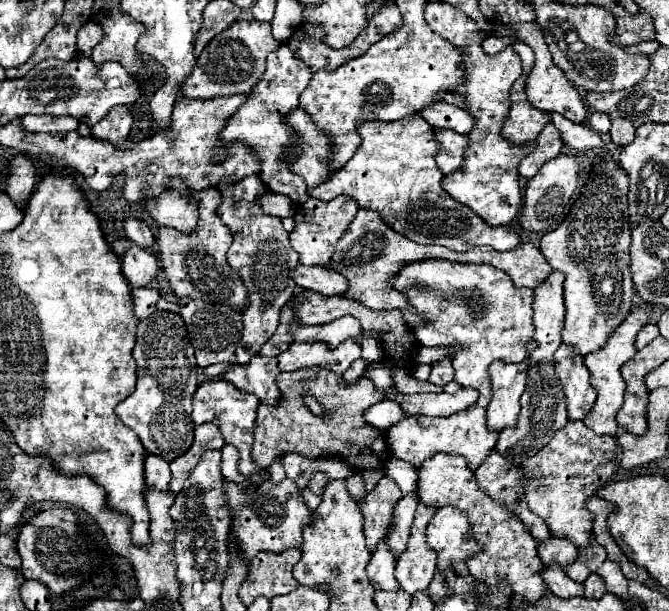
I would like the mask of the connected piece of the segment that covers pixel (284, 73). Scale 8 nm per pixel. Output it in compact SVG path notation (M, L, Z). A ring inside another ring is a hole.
M286 43L280 45L280 49L268 53L266 71L262 73L262 79L252 87L246 103L242 103L240 109L236 109L236 113L228 119L218 137L220 143L224 141L224 145L240 141L246 147L250 147L262 165L260 179L264 181L264 185L268 185L268 189L272 189L274 193L288 195L296 205L302 205L308 199L308 193L304 179L288 169L286 147L298 153L298 145L296 145L296 133L292 135L292 131L282 123L282 119L288 111L298 107L298 97L308 87L310 77L312 71L288 49L288 45Z

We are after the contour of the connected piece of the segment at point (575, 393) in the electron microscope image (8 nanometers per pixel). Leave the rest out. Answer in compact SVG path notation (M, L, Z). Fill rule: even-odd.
M560 345L554 353L556 375L562 381L568 405L568 421L582 421L596 401L596 391L590 385L590 373L582 359L568 345Z

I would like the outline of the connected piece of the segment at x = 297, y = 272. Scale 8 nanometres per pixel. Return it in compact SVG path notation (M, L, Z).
M298 263L292 271L292 279L298 287L312 289L322 295L344 295L344 289L348 289L348 281L344 279L344 275L318 265L310 267Z

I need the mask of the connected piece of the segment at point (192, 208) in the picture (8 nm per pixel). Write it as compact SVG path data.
M164 191L160 197L150 199L144 209L152 221L180 233L192 233L198 223L198 207L182 191Z

